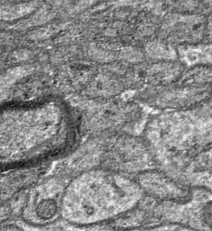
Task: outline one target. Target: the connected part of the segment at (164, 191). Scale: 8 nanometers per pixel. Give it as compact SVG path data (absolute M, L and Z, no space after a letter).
M158 170L140 173L135 179L145 194L158 200L183 201L189 197L189 188L175 183Z

